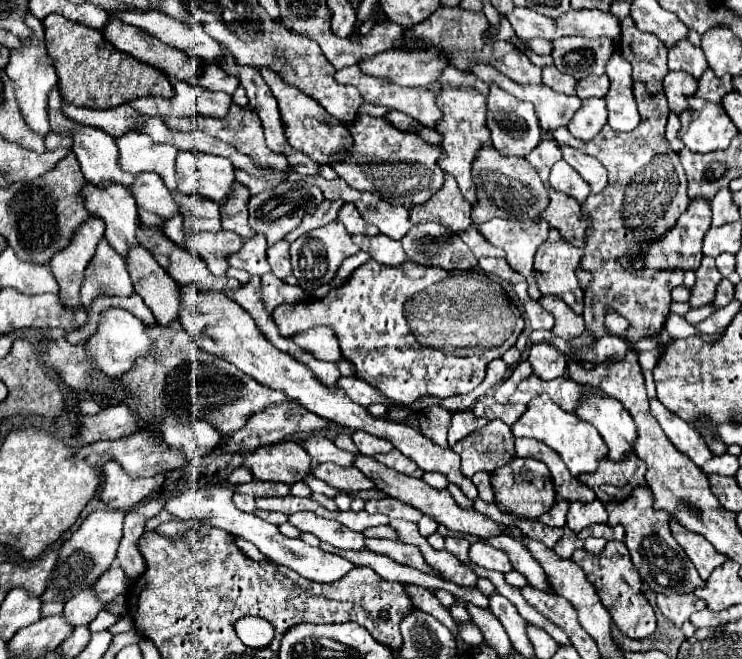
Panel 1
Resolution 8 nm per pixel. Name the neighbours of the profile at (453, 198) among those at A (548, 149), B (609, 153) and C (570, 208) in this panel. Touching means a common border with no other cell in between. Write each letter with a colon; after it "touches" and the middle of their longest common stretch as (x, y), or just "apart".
A: apart
B: apart
C: apart

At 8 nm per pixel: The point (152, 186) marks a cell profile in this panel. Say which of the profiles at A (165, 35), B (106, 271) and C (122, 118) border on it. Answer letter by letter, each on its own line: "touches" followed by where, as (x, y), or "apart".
A: apart
B: apart
C: apart

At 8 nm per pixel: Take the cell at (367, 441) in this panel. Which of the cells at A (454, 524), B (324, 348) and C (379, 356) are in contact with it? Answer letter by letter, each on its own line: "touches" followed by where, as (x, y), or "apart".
A: touches (366, 455)
B: apart
C: apart

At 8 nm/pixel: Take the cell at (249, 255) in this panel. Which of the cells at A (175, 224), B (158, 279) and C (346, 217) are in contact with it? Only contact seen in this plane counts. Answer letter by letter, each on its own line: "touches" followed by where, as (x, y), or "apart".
A: apart
B: apart
C: apart

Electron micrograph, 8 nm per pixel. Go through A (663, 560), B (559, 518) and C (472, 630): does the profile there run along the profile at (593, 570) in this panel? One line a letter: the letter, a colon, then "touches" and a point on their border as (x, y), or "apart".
A: touches (633, 564)
B: apart
C: apart

